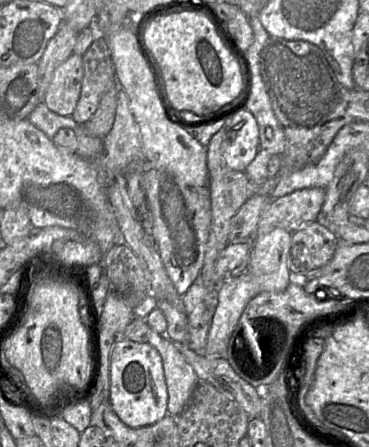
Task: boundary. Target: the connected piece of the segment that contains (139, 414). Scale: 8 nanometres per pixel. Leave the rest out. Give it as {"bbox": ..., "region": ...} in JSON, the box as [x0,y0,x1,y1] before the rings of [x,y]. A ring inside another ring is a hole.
{"bbox":[109,337,168,428],"region":[[[119,337],[110,357],[109,402],[119,419],[130,428],[155,424],[167,414],[168,392],[162,358],[149,343]]]}

